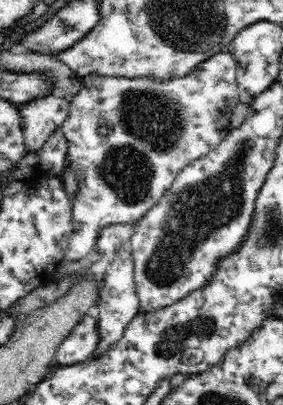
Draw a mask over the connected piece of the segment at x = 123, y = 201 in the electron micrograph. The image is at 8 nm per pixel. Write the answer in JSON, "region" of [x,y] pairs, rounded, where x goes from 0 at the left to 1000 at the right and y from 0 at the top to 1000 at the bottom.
{"region":[[[802,128],[760,133],[739,148],[724,148],[717,158],[689,165],[689,173],[657,188],[650,195],[597,198],[597,202],[562,207],[548,198],[523,195],[367,195],[357,188],[307,188],[300,205],[307,212],[258,242],[258,252],[244,262],[237,294],[223,301],[219,314],[230,323],[230,336],[244,343],[247,385],[237,405],[258,405],[279,412],[290,425],[290,472],[276,489],[258,494],[258,578],[247,583],[240,610],[233,612],[226,640],[237,647],[265,647],[279,642],[322,617],[339,615],[350,583],[364,578],[364,568],[389,558],[435,556],[456,558],[484,553],[495,538],[512,533],[512,526],[583,479],[583,472],[611,454],[622,435],[661,415],[686,395],[731,385],[799,336],[799,326],[813,321],[816,281],[848,252],[841,249],[841,217],[834,215],[834,153]]]}

